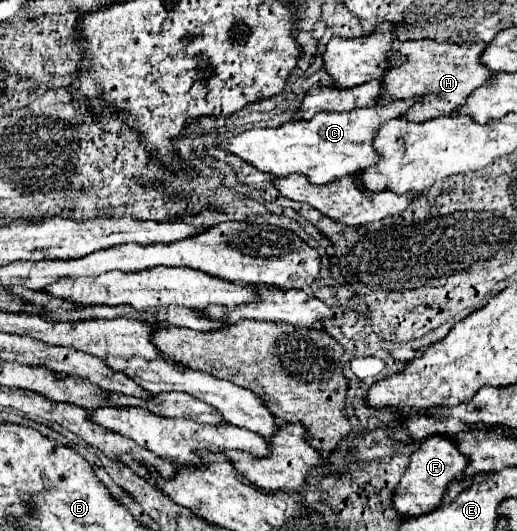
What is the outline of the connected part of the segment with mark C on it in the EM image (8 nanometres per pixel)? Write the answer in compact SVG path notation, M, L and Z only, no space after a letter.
M393 99L389 103L377 103L375 107L353 109L347 113L317 113L311 121L289 121L277 129L245 131L237 137L223 139L219 147L255 165L259 171L267 171L277 177L303 173L311 183L325 185L375 165L381 159L373 147L377 129L381 129L389 119L403 117L411 105L413 101L409 99Z

